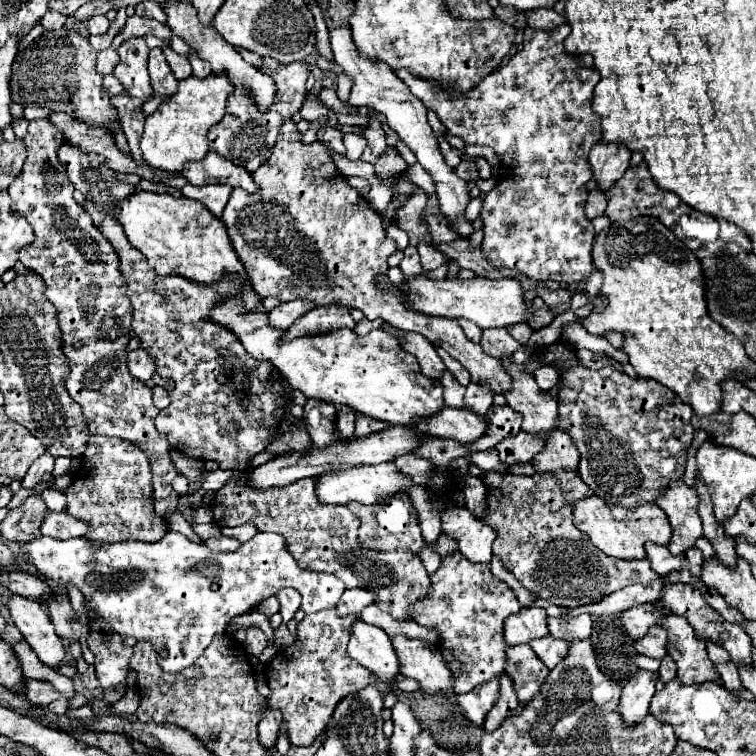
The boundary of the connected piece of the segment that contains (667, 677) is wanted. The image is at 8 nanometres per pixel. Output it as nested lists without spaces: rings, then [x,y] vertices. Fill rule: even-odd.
[[[667,655],[663,661],[661,661],[661,667],[659,667],[659,677],[663,683],[669,683],[675,679],[675,665],[673,665],[673,659]]]

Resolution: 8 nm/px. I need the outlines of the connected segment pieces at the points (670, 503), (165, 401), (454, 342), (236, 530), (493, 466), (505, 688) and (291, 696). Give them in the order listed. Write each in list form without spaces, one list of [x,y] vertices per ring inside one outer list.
[[[677,481],[677,485],[669,485],[669,493],[665,493],[665,497],[657,499],[657,505],[667,513],[673,529],[669,551],[673,555],[681,555],[683,551],[695,547],[695,541],[703,535],[697,513],[699,497],[695,489]]]
[[[153,387],[153,403],[157,409],[165,409],[169,405],[169,395],[167,389],[163,387]]]
[[[285,119],[271,157],[253,173],[253,181],[261,189],[253,195],[233,189],[221,215],[231,245],[257,295],[261,299],[307,299],[315,305],[337,303],[361,309],[367,319],[383,319],[397,329],[419,333],[433,345],[443,347],[471,373],[471,381],[483,389],[495,395],[509,391],[511,375],[501,361],[471,343],[455,319],[429,317],[407,309],[407,297],[397,287],[389,287],[389,291],[379,287],[377,277],[387,275],[387,257],[395,253],[395,241],[387,239],[381,217],[345,183],[325,147],[319,141],[305,145],[301,137],[295,121]]]
[[[239,525],[239,527],[221,527],[221,531],[225,537],[233,537],[233,539],[245,543],[245,541],[253,539],[259,529],[255,525]]]
[[[489,449],[489,451],[471,451],[471,453],[467,455],[467,459],[469,459],[473,465],[477,465],[479,469],[483,469],[483,471],[499,471],[499,473],[507,471],[507,467],[499,461],[495,449]]]
[[[501,675],[499,683],[501,683],[501,693],[499,693],[497,703],[485,717],[485,725],[483,725],[485,731],[497,729],[497,725],[501,725],[501,721],[505,717],[509,717],[513,713],[513,709],[519,705],[519,699],[517,699],[517,693],[515,693],[515,687],[513,687],[513,681],[509,679],[509,675]]]
[[[335,609],[305,615],[303,621],[299,621],[297,631],[299,635],[307,637],[299,637],[291,647],[281,649],[267,665],[267,683],[273,691],[269,705],[283,711],[291,745],[313,745],[329,723],[337,701],[345,697],[345,693],[363,689],[373,679],[369,669],[357,665],[357,661],[353,661],[351,657],[345,657],[349,643],[349,625],[355,619],[357,617],[339,617]]]

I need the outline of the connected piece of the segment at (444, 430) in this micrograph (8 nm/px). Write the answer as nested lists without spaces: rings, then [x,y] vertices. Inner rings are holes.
[[[445,407],[445,413],[437,413],[433,421],[417,421],[417,427],[425,435],[433,435],[439,439],[453,439],[459,443],[475,443],[481,439],[489,423],[483,417],[471,415],[467,409]]]

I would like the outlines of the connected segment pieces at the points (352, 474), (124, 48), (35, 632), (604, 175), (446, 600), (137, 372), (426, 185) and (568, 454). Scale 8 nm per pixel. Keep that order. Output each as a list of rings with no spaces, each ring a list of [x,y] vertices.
[[[393,461],[381,463],[381,465],[361,465],[361,467],[351,467],[351,469],[339,469],[325,473],[317,479],[315,493],[321,503],[333,503],[333,505],[345,505],[349,501],[359,501],[363,505],[373,505],[379,503],[387,497],[393,497],[413,485],[413,479],[405,473],[401,473]]]
[[[131,37],[117,49],[121,61],[117,63],[113,75],[121,81],[129,97],[147,101],[153,93],[147,73],[147,53],[149,47],[145,45],[143,37]]]
[[[19,595],[9,597],[7,609],[23,639],[31,645],[37,657],[49,667],[59,667],[65,657],[65,649],[45,609],[37,605],[37,601],[29,601]]]
[[[597,143],[589,153],[589,163],[593,171],[593,179],[597,181],[599,191],[611,189],[629,167],[631,153],[627,149],[621,149],[621,145],[603,145]]]
[[[453,553],[449,561],[431,575],[431,595],[427,601],[413,605],[411,619],[423,627],[437,627],[441,633],[441,653],[449,665],[457,693],[469,693],[477,685],[497,679],[507,665],[503,623],[509,615],[521,611],[513,591],[489,571],[489,565],[471,563],[461,553]]]
[[[135,349],[129,351],[129,371],[133,377],[137,377],[139,381],[147,381],[155,375],[155,361],[151,359],[149,353],[145,353],[145,349]]]
[[[411,165],[409,169],[407,169],[407,175],[409,175],[409,179],[415,183],[415,185],[419,185],[427,195],[431,195],[433,191],[435,191],[435,183],[433,183],[433,179],[431,179],[431,175],[421,167],[421,165]]]
[[[557,429],[553,433],[553,441],[545,445],[537,457],[533,457],[533,467],[539,473],[553,473],[555,469],[567,469],[567,471],[577,471],[579,469],[579,453],[571,441],[571,437],[563,431]]]

